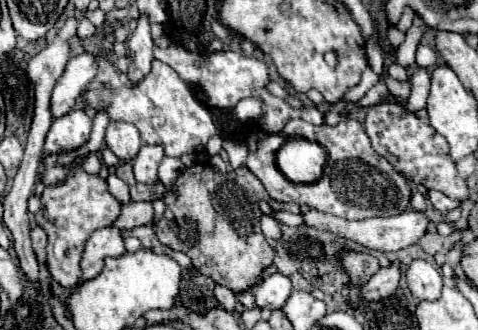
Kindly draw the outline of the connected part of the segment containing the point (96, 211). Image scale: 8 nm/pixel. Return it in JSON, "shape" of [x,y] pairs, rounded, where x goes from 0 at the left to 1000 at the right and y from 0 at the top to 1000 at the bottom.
{"shape":[[[163,497],[146,503],[134,552],[96,564],[84,606],[88,606],[88,630],[75,648],[75,673],[100,709],[100,752],[96,752],[100,824],[113,855],[121,855],[138,879],[151,879],[167,861],[172,842],[167,788],[172,788],[180,727],[197,697],[213,685],[230,685],[251,655],[255,618],[226,582],[222,545],[213,545],[209,533],[180,527]]]}

